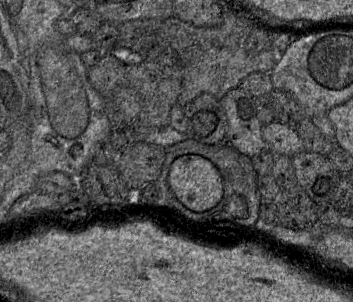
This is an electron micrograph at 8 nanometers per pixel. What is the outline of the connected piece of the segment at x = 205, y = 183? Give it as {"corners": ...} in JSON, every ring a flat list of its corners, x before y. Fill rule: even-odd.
{"corners":[[197,154,177,157,170,166,168,183,176,199,195,213,213,209,224,195,219,169]]}

